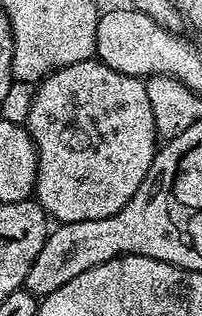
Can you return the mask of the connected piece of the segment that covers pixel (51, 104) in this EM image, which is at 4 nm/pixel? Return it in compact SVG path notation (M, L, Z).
M92 59L85 62L71 63L69 66L53 70L36 86L35 90L37 90L37 94L34 95L33 102L29 105L27 128L37 148L37 187L35 190L37 204L57 223L107 219L108 216L115 215L135 195L135 191L143 182L143 177L146 175L148 168L151 167L152 159L159 148L155 118L151 111L151 102L147 99L147 87L144 80L140 77L121 74L119 71L105 66L101 60Z

